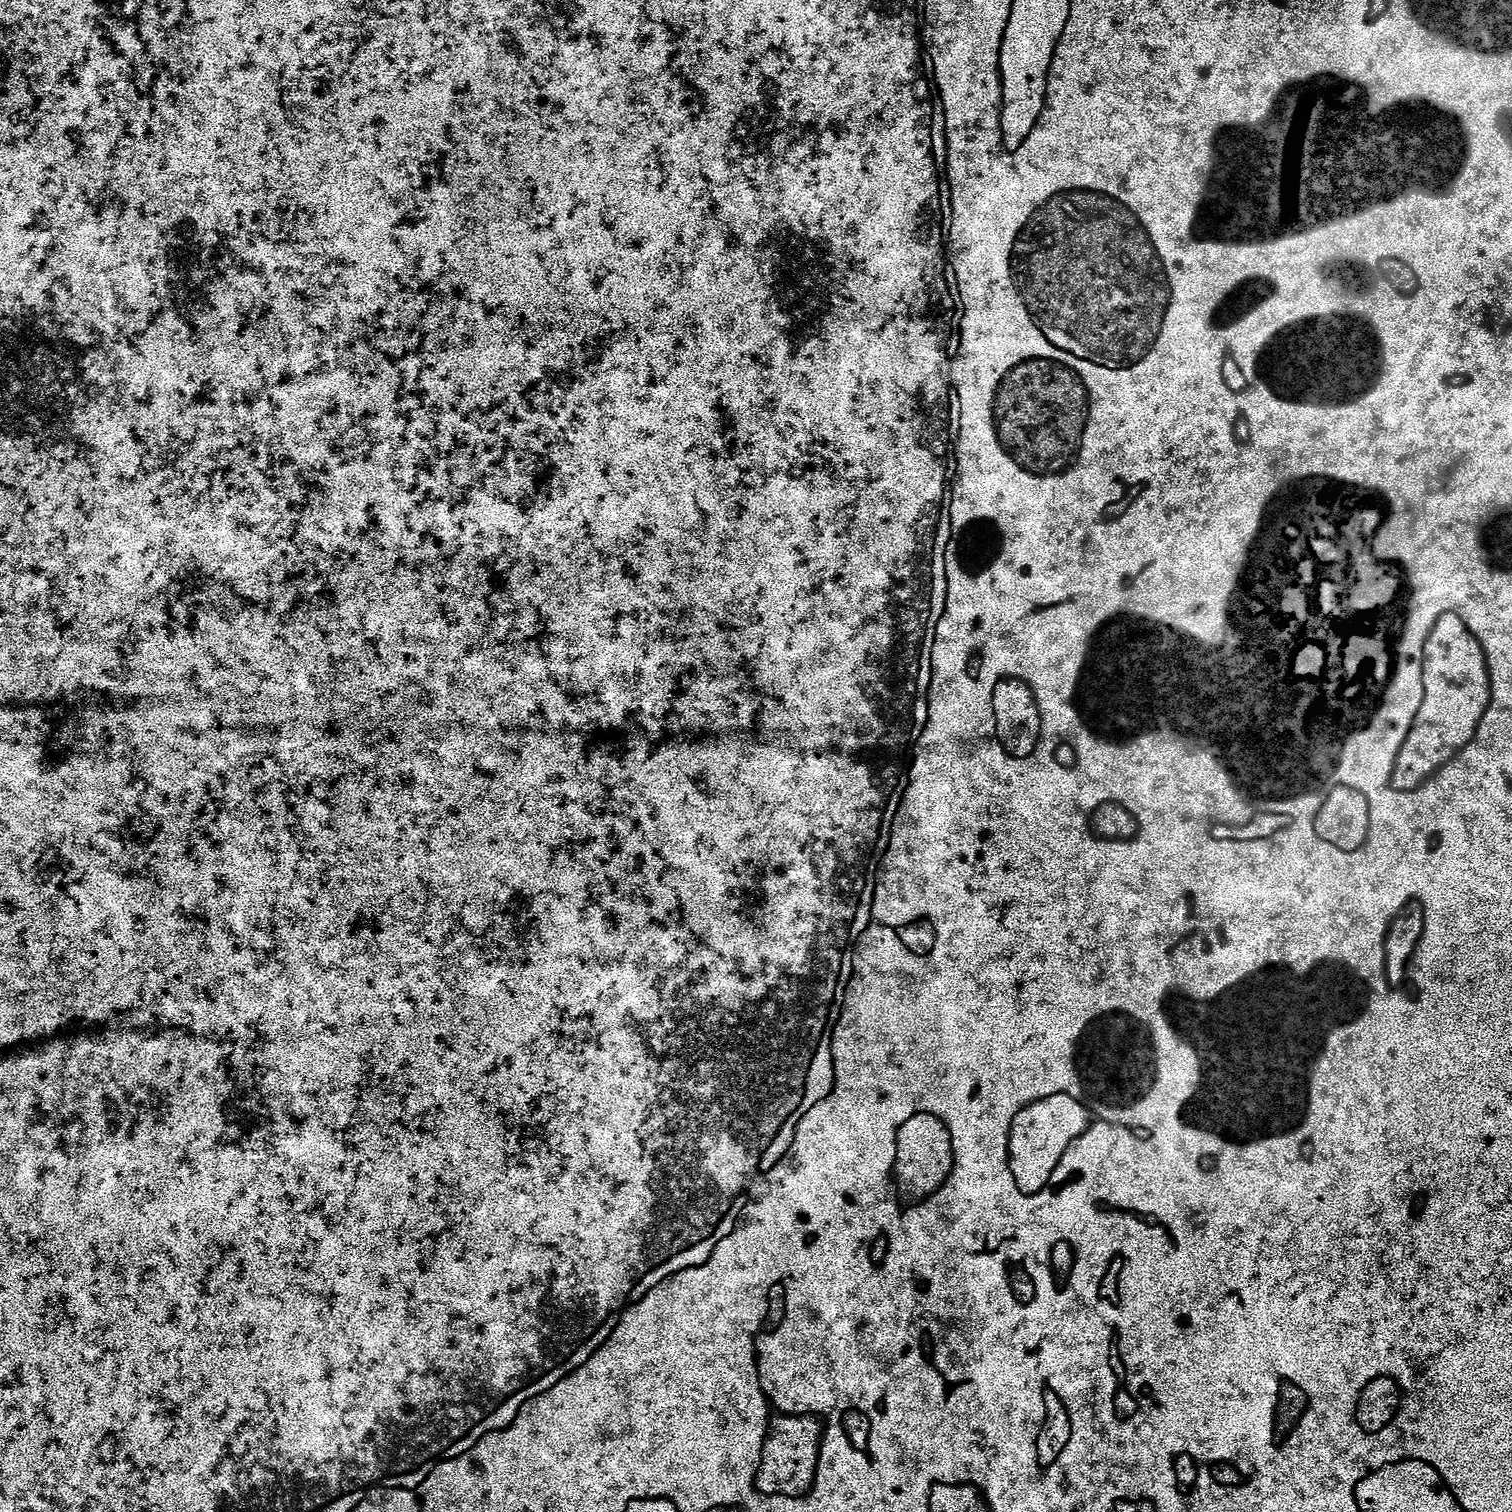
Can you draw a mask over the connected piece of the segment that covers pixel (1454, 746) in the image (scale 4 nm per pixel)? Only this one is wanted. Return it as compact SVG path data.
M1444 608L1436 620L1428 620L1428 632L1424 632L1424 640L1420 640L1420 704L1416 704L1412 724L1408 724L1408 732L1404 732L1400 748L1396 748L1396 756L1392 756L1392 768L1388 768L1388 780L1384 780L1388 792L1396 792L1396 796L1420 796L1420 792L1428 792L1428 788L1440 788L1444 772L1468 756L1468 748L1480 740L1478 732L1484 732L1486 714L1489 710L1496 712L1492 703L1496 700L1497 669L1490 668L1490 658L1492 648L1488 648L1488 644L1480 640L1480 632L1464 620L1464 612Z

